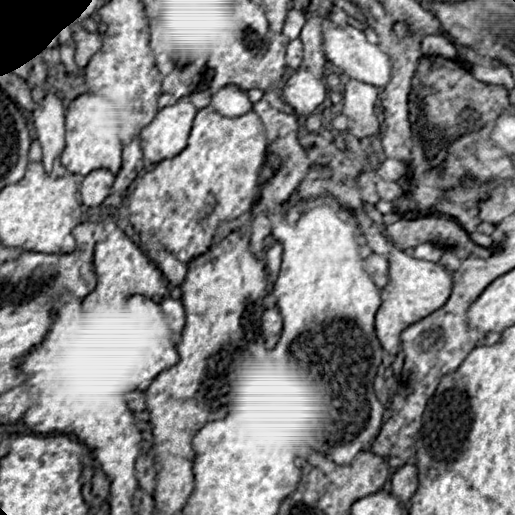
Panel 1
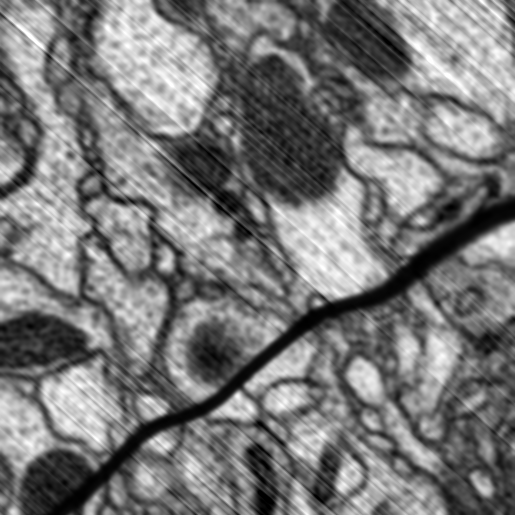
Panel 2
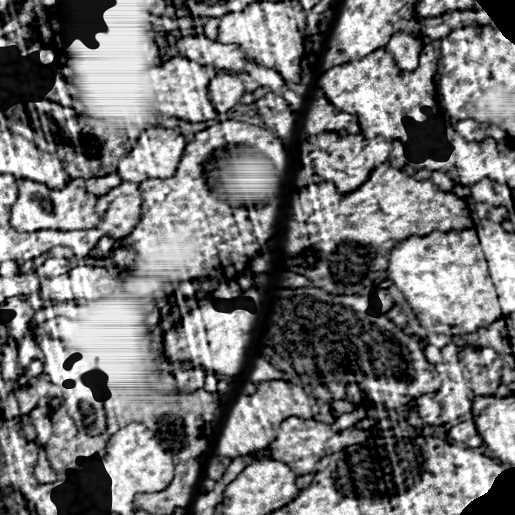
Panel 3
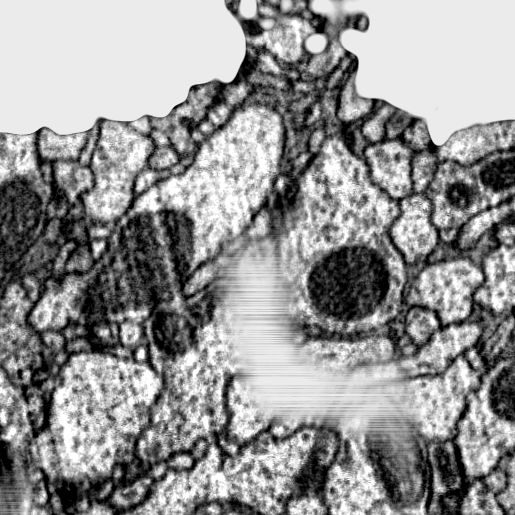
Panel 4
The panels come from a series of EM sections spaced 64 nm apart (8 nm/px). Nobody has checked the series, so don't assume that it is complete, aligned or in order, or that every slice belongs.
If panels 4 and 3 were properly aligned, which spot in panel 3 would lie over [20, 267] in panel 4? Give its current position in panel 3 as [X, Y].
[403, 432]

